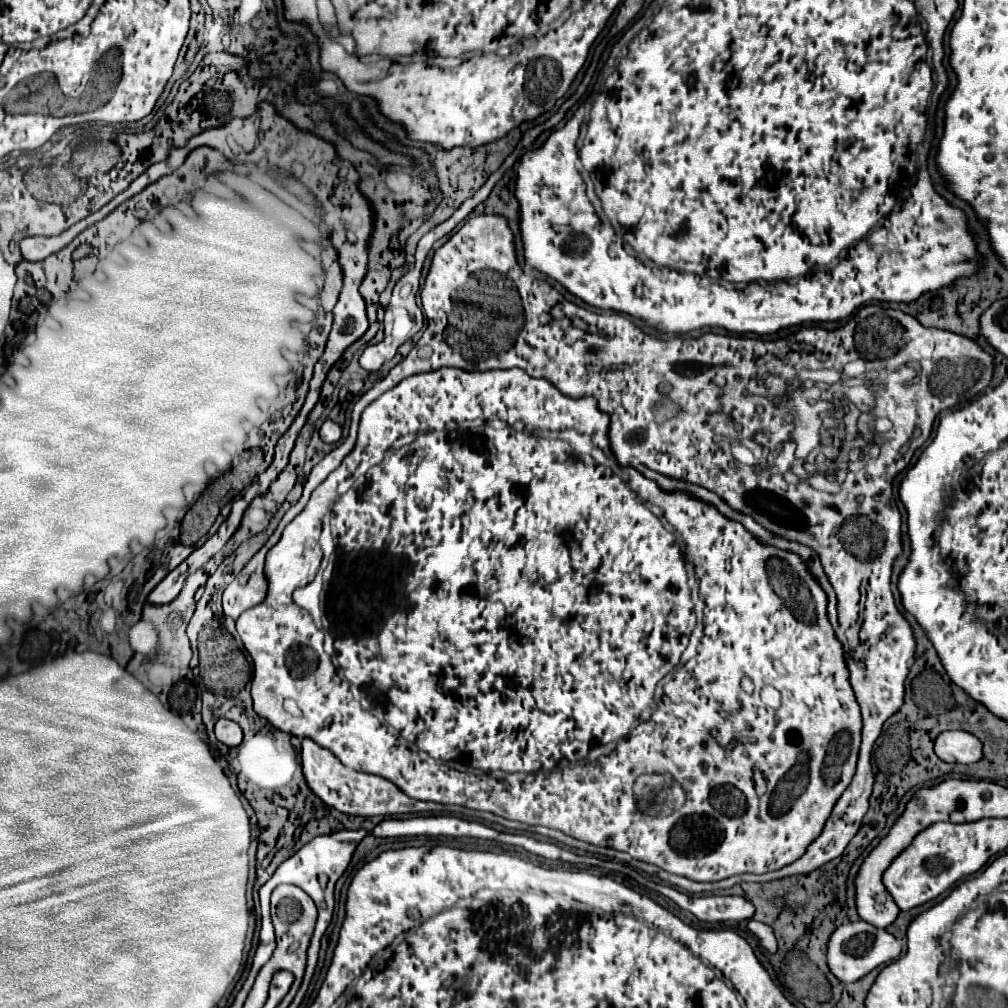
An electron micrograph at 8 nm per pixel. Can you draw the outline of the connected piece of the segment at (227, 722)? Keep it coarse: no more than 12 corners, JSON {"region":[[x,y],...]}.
{"region":[[231,719],[215,723],[215,737],[229,747],[237,747],[243,731]]}

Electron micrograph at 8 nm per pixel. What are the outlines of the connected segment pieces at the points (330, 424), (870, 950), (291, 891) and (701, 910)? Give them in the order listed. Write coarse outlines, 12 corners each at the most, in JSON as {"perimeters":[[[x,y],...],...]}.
{"perimeters":[[[327,419],[319,435],[325,443],[341,441],[341,427]],[[865,921],[843,923],[827,965],[853,983],[901,955],[899,941]],[[295,885],[271,895],[277,949],[265,969],[305,969],[317,923]],[[648,887],[701,921],[743,921],[755,913],[742,896],[693,897]]]}

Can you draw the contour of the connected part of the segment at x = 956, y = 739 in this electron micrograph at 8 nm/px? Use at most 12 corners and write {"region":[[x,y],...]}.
{"region":[[945,731],[935,753],[945,763],[971,765],[983,745],[967,731]]}

